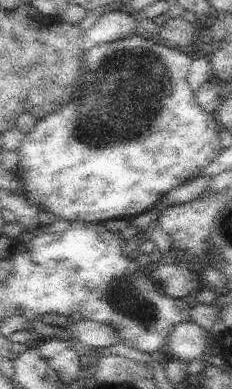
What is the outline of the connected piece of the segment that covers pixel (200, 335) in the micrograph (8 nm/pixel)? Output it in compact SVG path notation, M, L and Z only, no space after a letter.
M192 320L176 324L168 338L168 351L187 363L199 359L208 349L209 332Z

